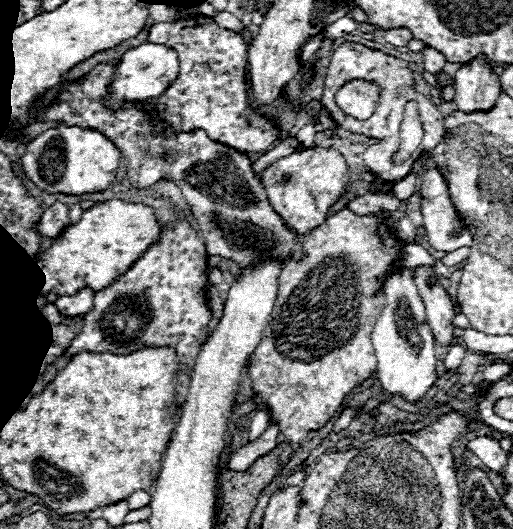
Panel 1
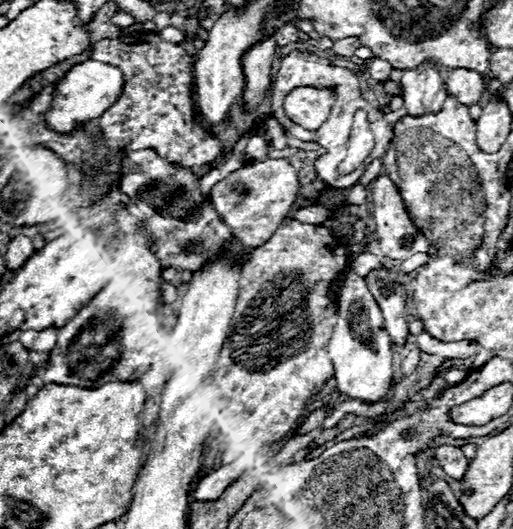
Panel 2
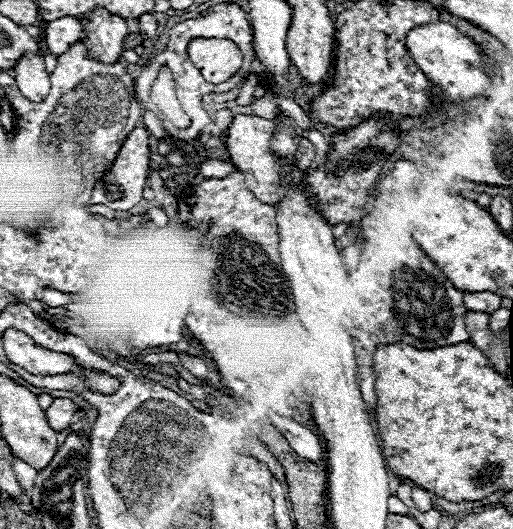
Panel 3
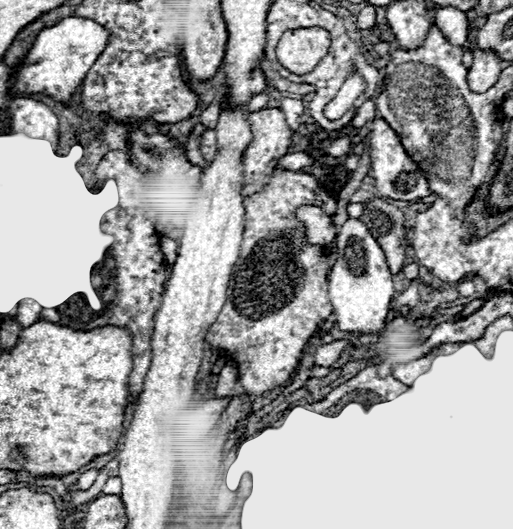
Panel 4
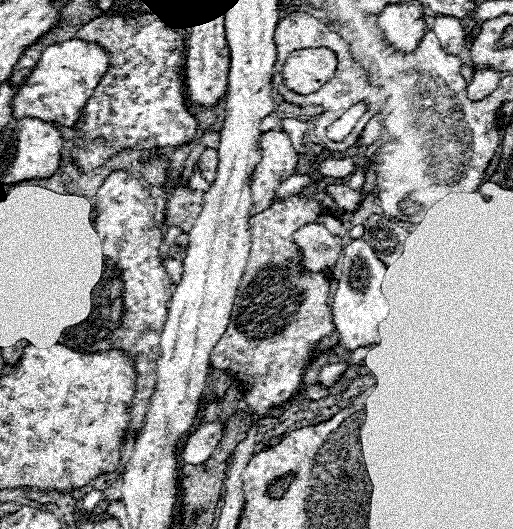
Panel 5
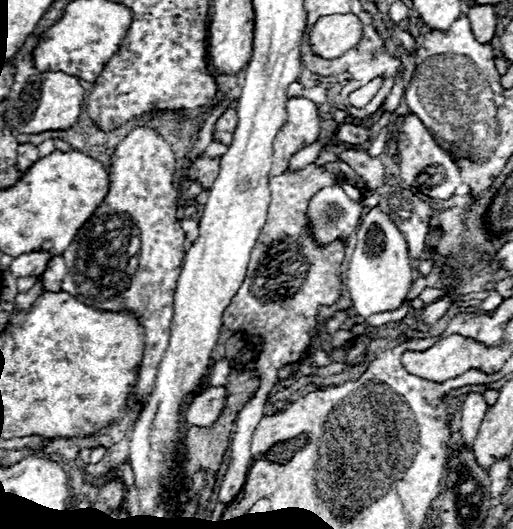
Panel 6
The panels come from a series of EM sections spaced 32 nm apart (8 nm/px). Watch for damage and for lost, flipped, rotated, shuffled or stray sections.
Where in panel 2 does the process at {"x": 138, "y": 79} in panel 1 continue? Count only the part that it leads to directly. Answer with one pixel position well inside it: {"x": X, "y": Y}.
{"x": 89, "y": 91}

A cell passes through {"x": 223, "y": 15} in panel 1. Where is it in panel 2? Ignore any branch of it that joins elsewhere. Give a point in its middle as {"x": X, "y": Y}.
{"x": 172, "y": 34}

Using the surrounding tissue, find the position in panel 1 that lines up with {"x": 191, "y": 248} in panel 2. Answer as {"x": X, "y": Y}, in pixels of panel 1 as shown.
{"x": 238, "y": 234}

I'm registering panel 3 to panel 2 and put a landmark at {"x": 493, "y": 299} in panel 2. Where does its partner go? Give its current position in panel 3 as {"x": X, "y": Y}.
{"x": 27, "y": 247}

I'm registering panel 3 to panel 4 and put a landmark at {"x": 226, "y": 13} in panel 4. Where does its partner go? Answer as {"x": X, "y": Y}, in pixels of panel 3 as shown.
{"x": 290, "y": 21}

